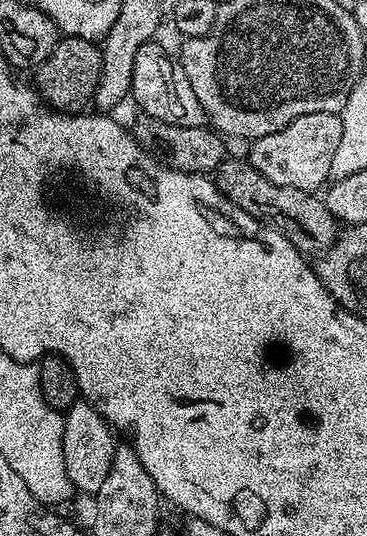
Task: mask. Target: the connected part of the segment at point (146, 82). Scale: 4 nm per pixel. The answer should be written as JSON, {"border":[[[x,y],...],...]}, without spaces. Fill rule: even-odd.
{"border":[[[153,39],[142,43],[137,48],[134,60],[134,71],[131,100],[136,100],[144,108],[143,112],[156,121],[167,125],[185,125],[198,127],[204,125],[206,118],[202,103],[198,103],[198,95],[194,95],[194,87],[190,87],[190,79],[186,79],[186,71],[179,60],[168,58],[168,53],[159,45],[159,40]]]}

